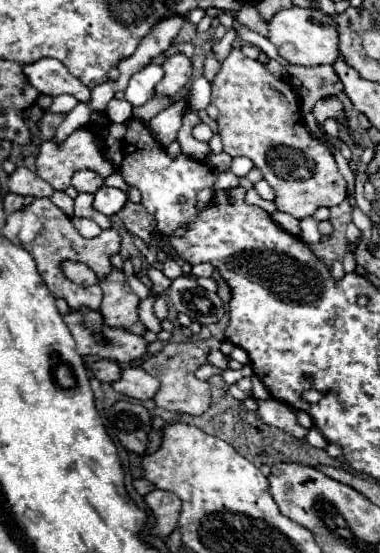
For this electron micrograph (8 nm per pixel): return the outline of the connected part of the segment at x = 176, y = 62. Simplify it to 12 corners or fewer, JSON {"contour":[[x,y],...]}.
{"contour":[[175,53],[163,63],[165,77],[157,93],[179,95],[185,91],[193,63]]}

